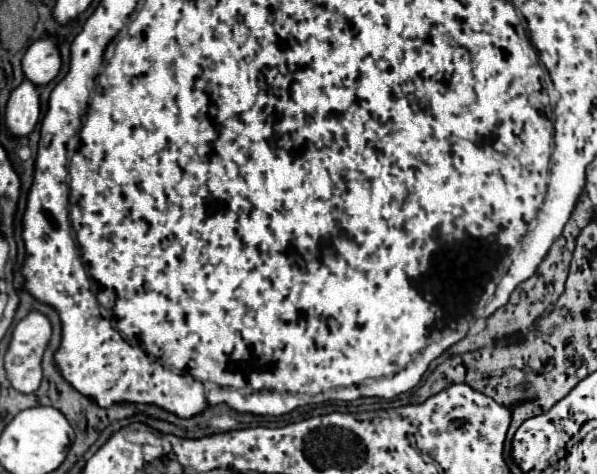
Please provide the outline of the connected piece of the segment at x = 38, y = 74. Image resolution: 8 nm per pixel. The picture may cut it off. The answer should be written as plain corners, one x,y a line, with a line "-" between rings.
55,37
35,41
27,49
21,65
23,65
23,75
27,81
35,85
51,83
61,69
61,55
59,55

